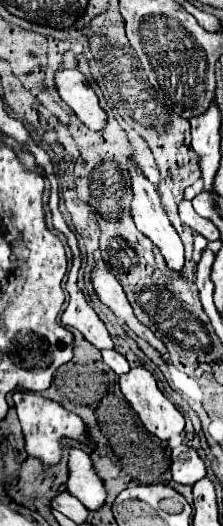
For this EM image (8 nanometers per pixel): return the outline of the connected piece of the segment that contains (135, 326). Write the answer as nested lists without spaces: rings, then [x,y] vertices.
[[[96,261],[96,265],[94,265],[94,269],[92,269],[92,287],[94,287],[94,291],[96,291],[96,297],[98,297],[118,319],[122,319],[138,337],[142,337],[144,341],[148,341],[156,351],[160,351],[160,353],[166,351],[164,343],[162,343],[158,337],[154,337],[154,333],[152,333],[148,327],[144,327],[144,325],[134,317],[132,307],[130,307],[130,303],[128,303],[128,299],[126,299],[126,295],[124,295],[124,291],[122,291],[122,285],[120,285],[120,283],[116,281],[116,277],[114,277],[104,265],[100,265],[98,261]]]

